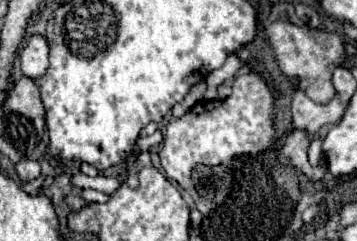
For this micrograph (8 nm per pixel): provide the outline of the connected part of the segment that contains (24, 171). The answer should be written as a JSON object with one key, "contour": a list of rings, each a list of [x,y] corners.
{"contour":[[[24,159],[24,161],[16,163],[16,173],[18,173],[18,177],[20,177],[22,183],[34,181],[36,177],[40,177],[40,165],[38,165],[38,161]]]}

